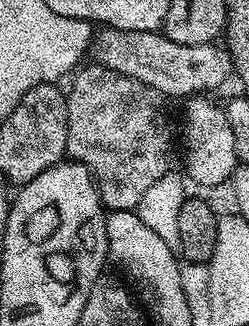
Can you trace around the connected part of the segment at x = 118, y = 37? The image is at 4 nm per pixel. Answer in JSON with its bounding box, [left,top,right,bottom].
[89,27,233,99]

